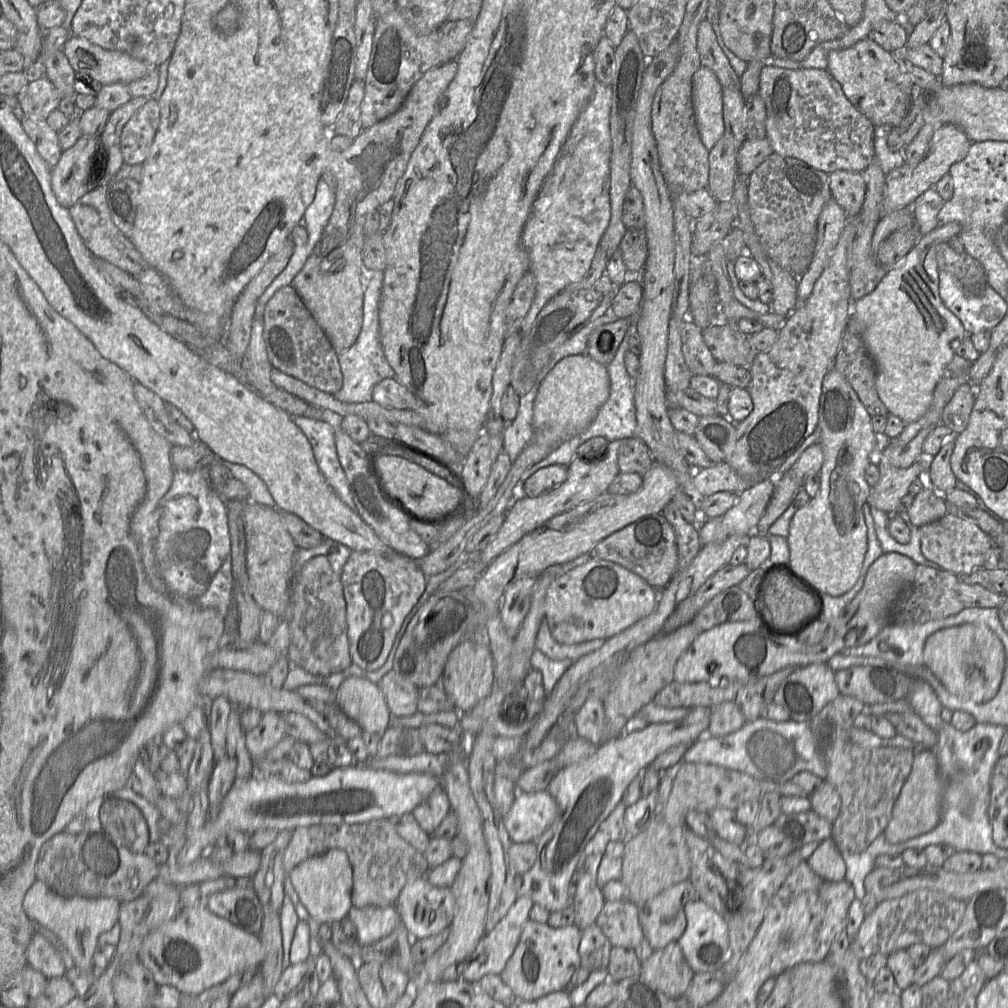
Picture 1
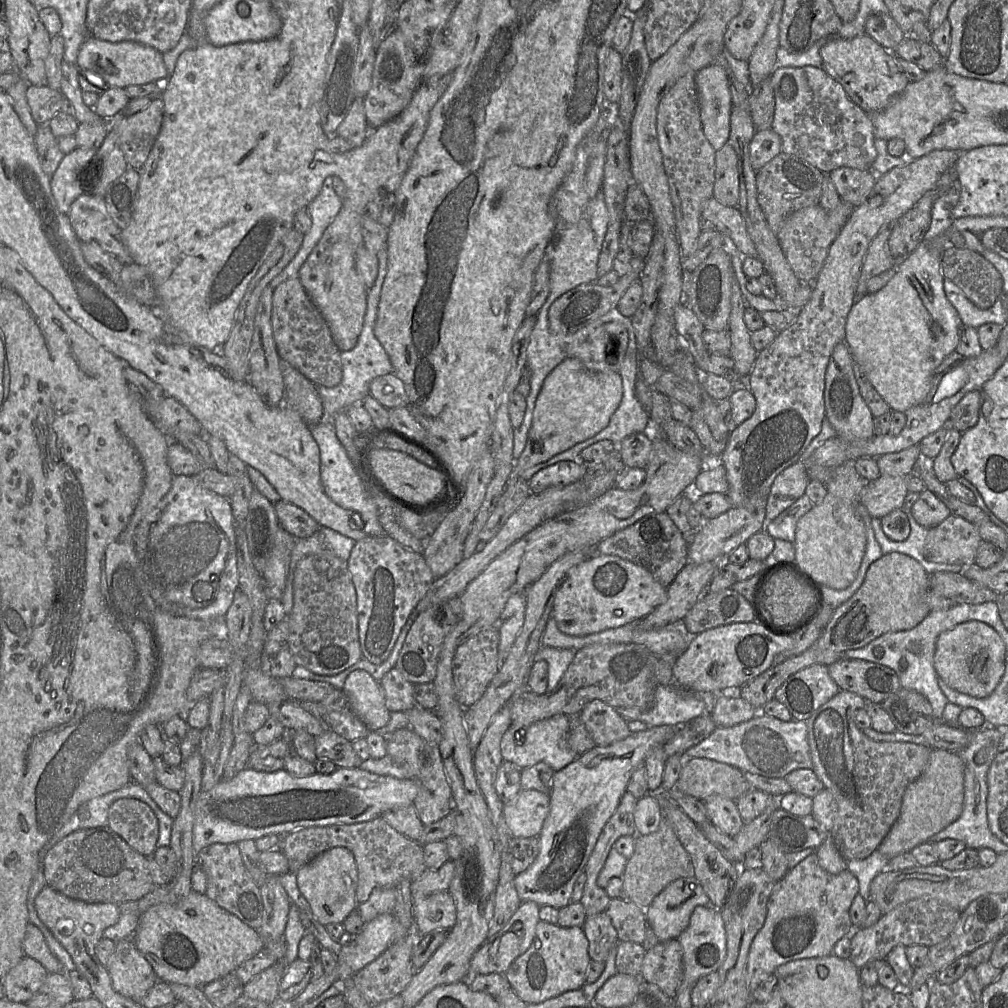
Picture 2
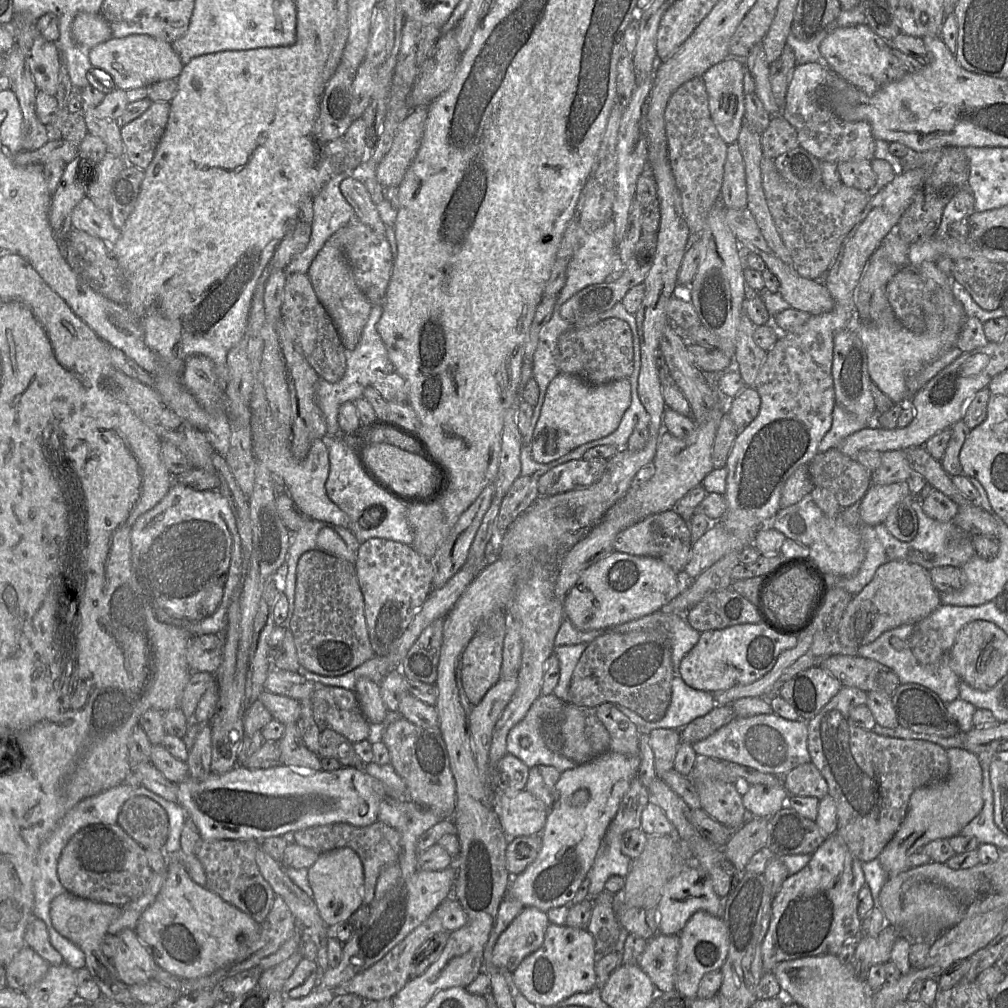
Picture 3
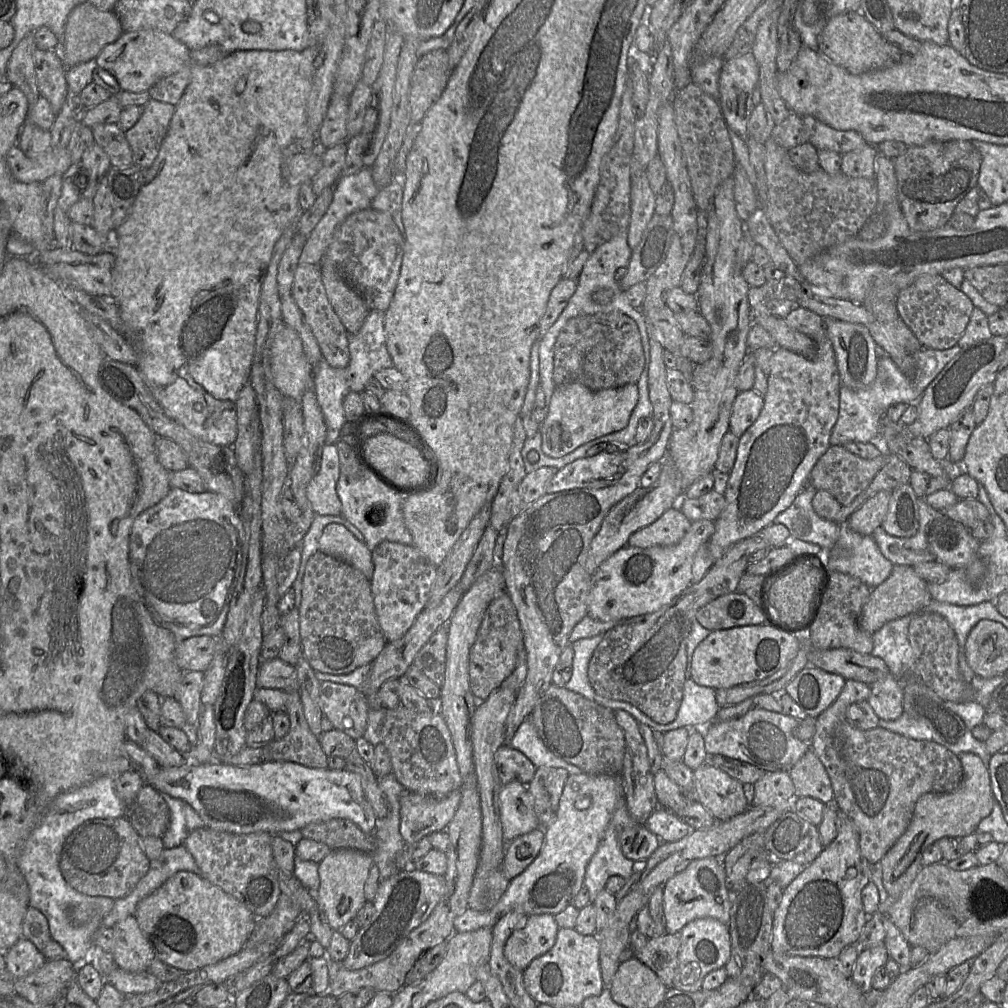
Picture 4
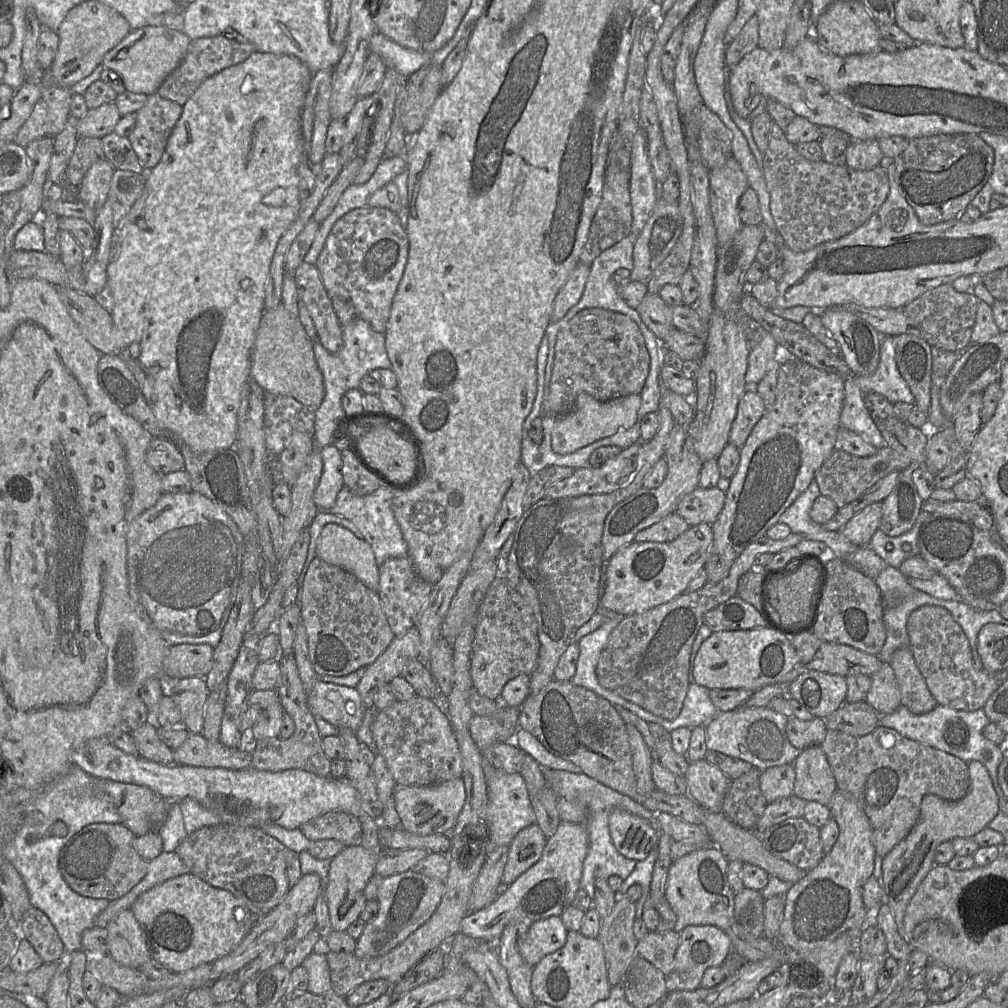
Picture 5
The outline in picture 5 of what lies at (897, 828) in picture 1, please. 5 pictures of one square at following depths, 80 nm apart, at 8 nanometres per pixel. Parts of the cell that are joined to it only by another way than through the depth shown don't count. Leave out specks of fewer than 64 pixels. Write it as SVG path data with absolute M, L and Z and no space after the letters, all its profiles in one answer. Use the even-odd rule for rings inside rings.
M977 760L969 761L967 764L970 785L966 795L957 801L948 801L935 794L924 795L917 823L909 834L883 857L883 903L891 909L898 930L905 938L904 916L907 906L921 882L935 866L935 850L938 845L956 837L973 837L988 827L988 823L999 811L998 796L987 768Z

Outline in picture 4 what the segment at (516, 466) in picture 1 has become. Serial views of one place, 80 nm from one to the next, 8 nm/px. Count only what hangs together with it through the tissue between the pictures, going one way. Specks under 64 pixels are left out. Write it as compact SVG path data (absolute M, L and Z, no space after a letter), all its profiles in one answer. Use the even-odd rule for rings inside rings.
M581 383L556 385L544 421L539 424L541 450L551 458L560 458L598 437L625 428L639 398L636 384L593 391Z

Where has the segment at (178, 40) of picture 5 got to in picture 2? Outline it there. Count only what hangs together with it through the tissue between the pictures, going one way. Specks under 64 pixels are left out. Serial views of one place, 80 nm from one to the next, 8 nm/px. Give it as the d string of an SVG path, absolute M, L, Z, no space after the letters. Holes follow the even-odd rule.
M89 37L81 46L76 66L79 70L99 74L109 87L127 88L130 85L165 82L169 77L163 53L133 41L111 43Z

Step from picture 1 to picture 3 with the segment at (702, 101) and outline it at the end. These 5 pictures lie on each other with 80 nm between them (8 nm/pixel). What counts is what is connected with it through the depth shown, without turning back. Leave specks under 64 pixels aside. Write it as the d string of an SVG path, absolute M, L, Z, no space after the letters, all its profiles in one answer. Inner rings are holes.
M728 57L710 67L700 78L705 85L710 115L719 135L727 145L736 143L745 114L743 62L734 57Z

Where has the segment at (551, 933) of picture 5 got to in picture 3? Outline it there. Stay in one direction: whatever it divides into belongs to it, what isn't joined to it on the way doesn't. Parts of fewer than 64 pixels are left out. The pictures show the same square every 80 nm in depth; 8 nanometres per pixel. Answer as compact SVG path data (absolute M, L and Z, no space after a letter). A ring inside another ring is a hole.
M524 907L498 938L492 953L493 965L513 972L525 957L541 947L549 925L546 912Z

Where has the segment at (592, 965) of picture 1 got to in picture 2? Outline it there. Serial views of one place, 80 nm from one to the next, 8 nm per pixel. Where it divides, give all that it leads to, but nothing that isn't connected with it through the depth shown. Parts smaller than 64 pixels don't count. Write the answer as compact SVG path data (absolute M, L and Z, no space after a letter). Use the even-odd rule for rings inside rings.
M605 912L589 916L582 930L589 942L588 952L591 960L605 962L610 950L619 942L610 917Z

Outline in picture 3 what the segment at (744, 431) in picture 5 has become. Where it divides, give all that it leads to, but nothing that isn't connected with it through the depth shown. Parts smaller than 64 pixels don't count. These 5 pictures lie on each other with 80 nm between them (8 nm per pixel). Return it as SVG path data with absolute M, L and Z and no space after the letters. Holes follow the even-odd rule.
M746 386L727 406L727 411L738 432L745 429L758 415L761 398L753 388Z

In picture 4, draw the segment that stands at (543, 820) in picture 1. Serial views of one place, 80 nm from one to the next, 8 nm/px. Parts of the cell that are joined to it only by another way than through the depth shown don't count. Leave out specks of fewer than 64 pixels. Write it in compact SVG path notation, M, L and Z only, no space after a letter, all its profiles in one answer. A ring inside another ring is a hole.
M517 781L502 785L499 804L502 833L506 842L540 827L527 785Z

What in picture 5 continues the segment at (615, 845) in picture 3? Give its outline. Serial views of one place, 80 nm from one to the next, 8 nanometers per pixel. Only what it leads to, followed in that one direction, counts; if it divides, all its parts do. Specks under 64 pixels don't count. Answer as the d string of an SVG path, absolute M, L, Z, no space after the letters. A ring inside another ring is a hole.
M544 768L546 782L552 787L557 797L557 807L560 820L578 822L587 817L587 830L589 846L583 863L580 889L585 890L589 897L595 898L595 880L597 878L609 879L617 875L626 880L635 869L637 861L624 857L614 846L610 829L609 814L615 808L624 809L634 815L648 820L654 825L656 813L646 809L640 803L629 796L617 792L615 789L606 786L598 780L586 775L583 772L572 773L565 770Z

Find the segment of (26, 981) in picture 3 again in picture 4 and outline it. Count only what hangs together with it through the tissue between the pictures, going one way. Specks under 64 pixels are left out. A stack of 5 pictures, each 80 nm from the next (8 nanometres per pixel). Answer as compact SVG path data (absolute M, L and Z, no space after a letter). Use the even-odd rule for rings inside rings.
M23 937L5 953L5 960L6 974L13 980L35 972L47 962L35 945Z

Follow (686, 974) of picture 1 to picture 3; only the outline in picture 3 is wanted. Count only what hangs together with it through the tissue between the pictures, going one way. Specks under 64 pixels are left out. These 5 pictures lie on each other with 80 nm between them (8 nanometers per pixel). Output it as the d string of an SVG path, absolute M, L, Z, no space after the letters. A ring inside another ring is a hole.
M657 934L647 940L646 948L639 960L639 966L649 976L659 993L675 989L679 948L679 935Z

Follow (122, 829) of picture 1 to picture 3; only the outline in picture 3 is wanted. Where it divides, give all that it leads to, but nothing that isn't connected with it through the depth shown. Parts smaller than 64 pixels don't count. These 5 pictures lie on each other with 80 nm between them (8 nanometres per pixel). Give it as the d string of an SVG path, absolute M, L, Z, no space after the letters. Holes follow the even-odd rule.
M138 795L121 807L117 822L144 849L162 849L169 829L165 809L154 800Z

